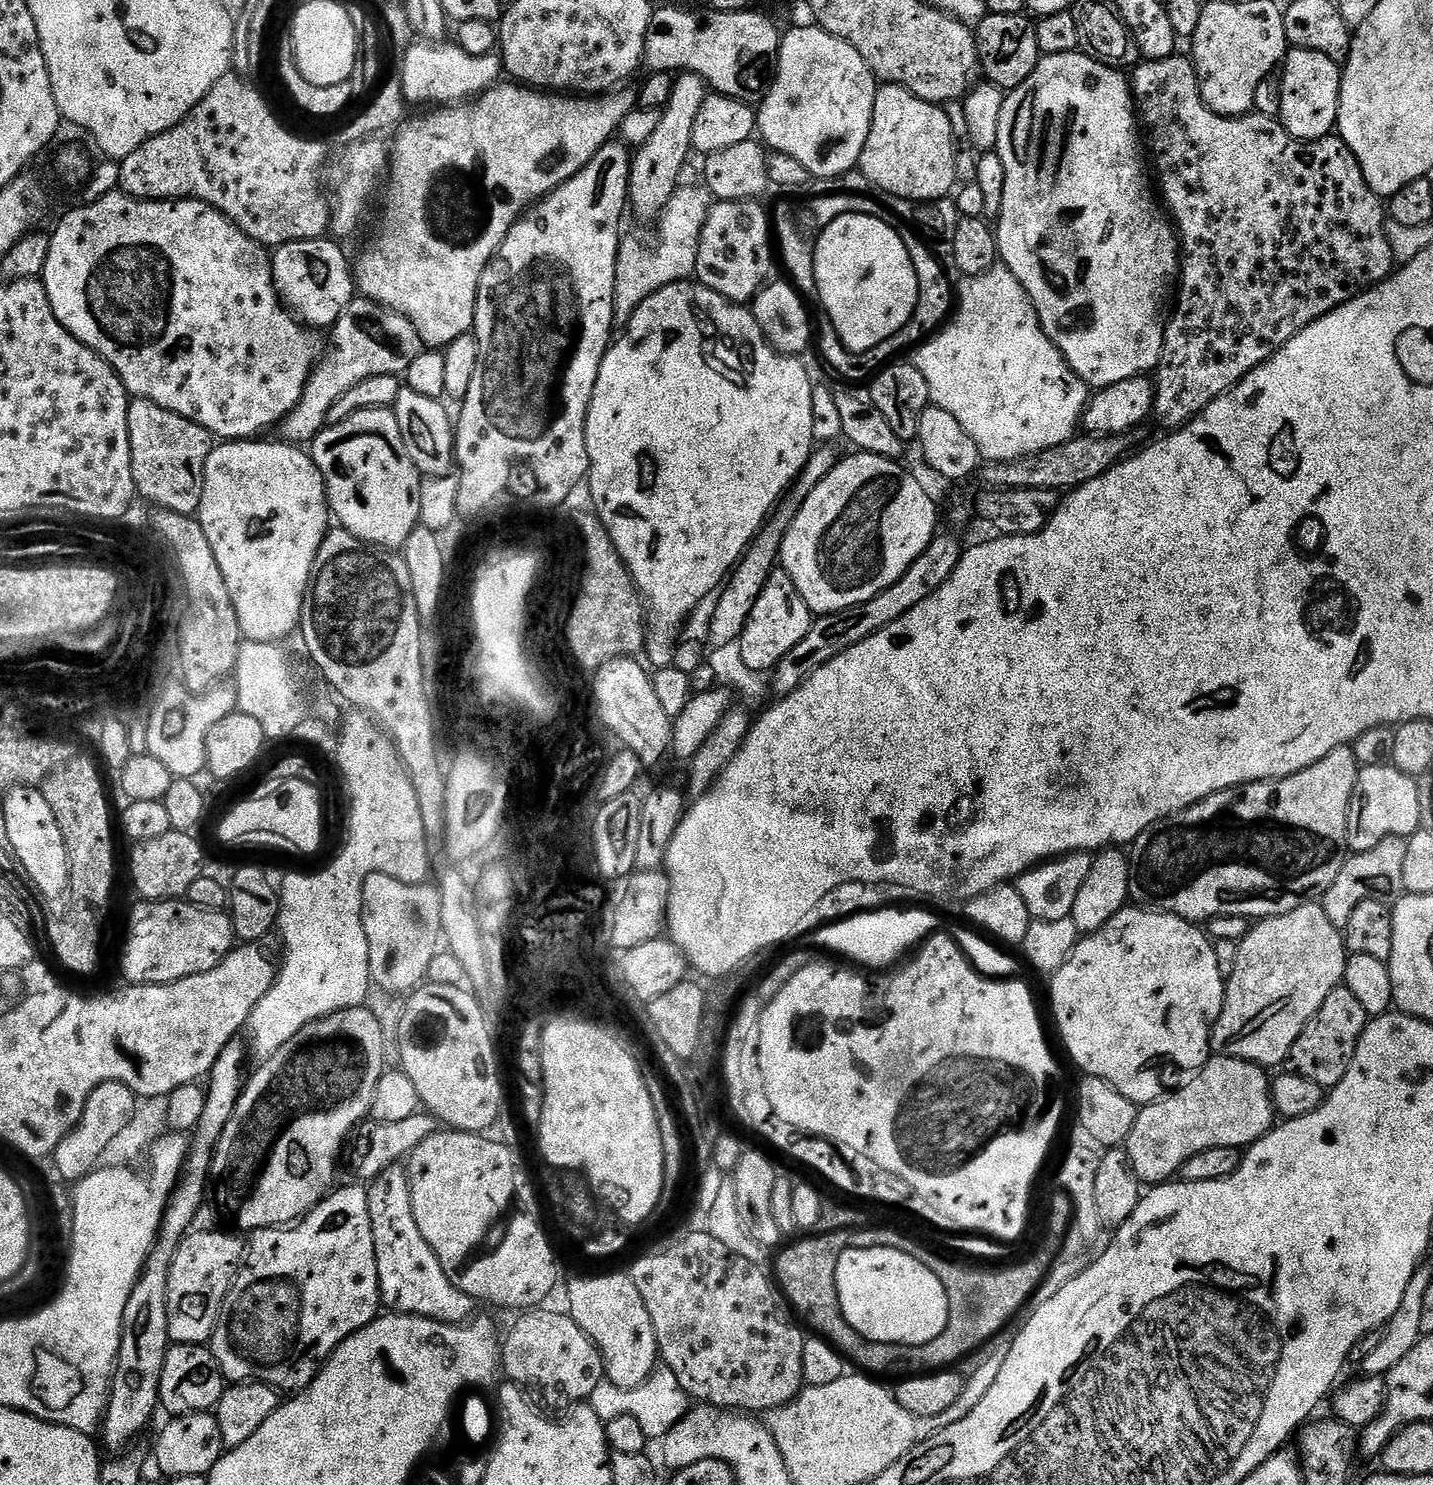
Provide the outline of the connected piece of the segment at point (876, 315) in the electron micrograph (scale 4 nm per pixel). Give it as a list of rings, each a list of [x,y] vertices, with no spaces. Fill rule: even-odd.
[[[847,212],[830,222],[816,240],[814,254],[815,299],[820,300],[824,307],[824,312],[828,315],[827,323],[836,332],[840,343],[853,354],[868,354],[871,348],[886,343],[903,328],[907,329],[912,323],[912,317],[916,315],[918,302],[918,274],[914,270],[914,262],[910,262],[910,254],[899,231],[872,215]]]

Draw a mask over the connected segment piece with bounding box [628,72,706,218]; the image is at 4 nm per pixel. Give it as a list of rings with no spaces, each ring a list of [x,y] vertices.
[[[685,72],[673,79],[672,93],[660,112],[658,130],[654,130],[654,134],[650,134],[650,138],[646,138],[646,142],[637,147],[632,156],[632,173],[628,176],[631,211],[636,211],[640,216],[659,217],[676,193],[682,164],[690,160],[688,152],[693,151],[694,118],[698,118],[698,110],[702,110],[705,95],[706,85],[694,73]]]

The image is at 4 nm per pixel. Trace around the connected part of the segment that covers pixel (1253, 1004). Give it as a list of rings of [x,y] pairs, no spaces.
[[[1309,902],[1298,906],[1294,910],[1290,910],[1286,914],[1270,916],[1253,923],[1249,927],[1248,933],[1244,935],[1244,939],[1239,941],[1238,962],[1234,962],[1234,970],[1226,977],[1224,1005],[1222,1006],[1222,1014],[1216,1019],[1216,1024],[1212,1028],[1211,1051],[1218,1056],[1229,1056],[1230,1058],[1238,1058],[1239,1060],[1248,1060],[1251,1064],[1259,1064],[1265,1070],[1272,1070],[1275,1064],[1281,1063],[1283,1065],[1290,1054],[1290,1046],[1294,1046],[1294,1042],[1298,1038],[1298,1034],[1302,1034],[1306,1022],[1310,1022],[1310,1018],[1314,1018],[1314,1014],[1318,1014],[1318,1006],[1322,1006],[1322,1002],[1326,1002],[1326,994],[1330,994],[1330,990],[1334,990],[1343,985],[1344,971],[1346,970],[1346,962],[1348,961],[1349,955],[1348,949],[1344,946],[1343,931],[1336,928],[1334,922],[1330,922],[1330,918],[1326,918],[1326,910],[1324,909],[1323,903]]]

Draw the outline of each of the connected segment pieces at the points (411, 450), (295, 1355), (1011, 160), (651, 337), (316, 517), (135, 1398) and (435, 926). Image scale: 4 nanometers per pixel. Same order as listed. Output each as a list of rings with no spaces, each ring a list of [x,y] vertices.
[[[406,386],[401,387],[400,393],[394,397],[394,411],[406,454],[410,454],[416,469],[428,478],[447,476],[454,468],[456,429],[453,417],[448,417],[448,412],[444,409],[444,403],[443,399],[426,398],[426,394],[418,394]]]
[[[359,1183],[356,1184],[350,1185],[349,1188],[337,1187],[313,1212],[309,1212],[303,1220],[291,1226],[260,1228],[257,1232],[251,1233],[246,1244],[243,1265],[236,1274],[236,1281],[233,1282],[231,1290],[228,1291],[228,1297],[224,1300],[220,1317],[216,1320],[216,1329],[212,1331],[210,1341],[214,1358],[218,1362],[218,1366],[224,1371],[225,1381],[238,1384],[249,1382],[269,1384],[271,1388],[275,1388],[281,1393],[295,1394],[307,1388],[308,1383],[320,1373],[324,1361],[331,1356],[332,1351],[338,1345],[346,1342],[346,1338],[350,1338],[358,1330],[365,1328],[371,1320],[381,1315],[380,1279],[378,1278],[378,1262],[374,1250],[374,1230],[370,1218],[370,1206],[368,1205],[368,1188]]]
[[[1077,50],[1075,52],[1067,52],[1066,54],[1054,54],[1053,56],[1044,56],[1036,63],[1036,68],[1026,78],[1026,82],[1022,82],[1018,87],[1011,89],[1005,95],[1004,105],[1002,106],[1002,114],[998,118],[998,138],[996,139],[996,147],[994,151],[1002,158],[1002,166],[1006,170],[1006,178],[1004,179],[1004,189],[1002,190],[1002,206],[1000,207],[1000,215],[995,217],[994,231],[996,233],[996,251],[998,260],[1008,272],[1018,280],[1021,286],[1026,290],[1030,301],[1030,307],[1036,311],[1036,317],[1040,319],[1040,327],[1043,328],[1049,340],[1056,345],[1056,349],[1064,355],[1064,360],[1074,370],[1074,374],[1078,374],[1078,378],[1082,378],[1089,389],[1099,390],[1106,386],[1114,386],[1114,382],[1122,382],[1126,378],[1148,374],[1159,365],[1160,355],[1164,349],[1164,326],[1166,323],[1166,304],[1164,308],[1164,295],[1173,287],[1174,281],[1178,276],[1178,237],[1174,231],[1173,225],[1170,223],[1169,217],[1162,211],[1161,205],[1158,203],[1158,196],[1155,191],[1148,189],[1148,176],[1144,173],[1144,164],[1140,161],[1140,144],[1142,148],[1142,128],[1138,123],[1138,113],[1134,107],[1132,99],[1132,90],[1130,80],[1127,75],[1124,76],[1113,65],[1103,64],[1100,60],[1095,60],[1092,56],[1086,56],[1083,52]]]
[[[679,280],[677,284],[666,286],[662,290],[658,290],[653,296],[647,296],[645,300],[637,306],[630,317],[632,325],[628,328],[628,333],[625,336],[617,335],[613,339],[608,353],[604,355],[604,361],[600,367],[598,374],[598,382],[594,386],[594,398],[590,402],[590,410],[586,418],[586,450],[588,451],[588,475],[586,477],[586,488],[588,484],[588,492],[592,495],[591,507],[595,514],[600,517],[601,522],[604,523],[606,530],[609,532],[610,538],[613,540],[614,546],[617,548],[618,554],[624,560],[625,566],[628,568],[632,576],[633,582],[636,584],[636,589],[643,597],[647,611],[650,613],[650,623],[647,625],[647,645],[646,656],[653,660],[653,665],[668,666],[672,663],[672,653],[675,651],[678,637],[680,635],[680,623],[707,598],[711,597],[725,583],[726,577],[735,568],[736,563],[739,562],[740,557],[743,556],[744,551],[751,544],[752,539],[756,537],[757,532],[764,526],[765,520],[768,519],[770,513],[775,509],[778,501],[783,497],[786,489],[799,476],[801,470],[804,468],[804,463],[814,451],[814,437],[816,431],[814,430],[814,410],[812,409],[812,390],[814,387],[814,380],[808,377],[808,368],[803,364],[803,359],[800,356],[785,356],[784,353],[779,352],[774,345],[764,336],[764,331],[758,326],[756,316],[743,304],[734,304],[731,300],[726,299],[722,294],[718,294],[714,290],[710,290],[705,284],[693,282],[692,280]]]
[[[259,439],[237,440],[235,442],[220,442],[213,447],[212,453],[206,458],[204,471],[204,489],[198,519],[206,538],[210,542],[210,550],[214,550],[214,558],[218,562],[218,570],[222,570],[229,597],[232,599],[232,608],[237,612],[240,631],[244,640],[257,640],[258,642],[280,642],[283,636],[297,631],[300,623],[300,613],[304,611],[306,597],[310,592],[310,581],[314,575],[316,555],[322,546],[325,536],[330,531],[330,509],[328,507],[328,489],[324,483],[324,476],[312,460],[307,451],[304,452],[292,442],[279,442],[280,444],[259,444]]]
[[[237,1038],[226,1042],[226,1046],[218,1054],[218,1062],[214,1062],[212,1071],[206,1077],[206,1110],[202,1110],[202,1118],[194,1129],[190,1140],[188,1163],[184,1165],[180,1183],[168,1200],[168,1208],[164,1211],[164,1221],[155,1246],[144,1268],[140,1271],[138,1282],[130,1294],[130,1302],[126,1302],[122,1334],[120,1335],[120,1353],[116,1356],[116,1368],[112,1371],[112,1389],[108,1392],[108,1408],[104,1412],[102,1448],[108,1454],[124,1454],[133,1447],[132,1444],[144,1432],[144,1427],[158,1412],[160,1403],[160,1379],[162,1366],[166,1362],[166,1354],[170,1347],[168,1338],[168,1287],[170,1286],[170,1266],[174,1262],[174,1254],[178,1246],[188,1235],[200,1207],[204,1204],[204,1191],[210,1188],[212,1157],[216,1155],[216,1144],[222,1138],[222,1130],[226,1130],[226,1122],[234,1114],[234,1106],[238,1102],[240,1092],[246,1083],[244,1067],[250,1061],[250,1048],[243,1039]]]
[[[368,876],[362,886],[362,910],[366,940],[370,942],[370,974],[372,984],[384,992],[411,994],[427,981],[427,970],[442,948],[442,906],[440,893],[431,883],[404,884],[401,880]]]

